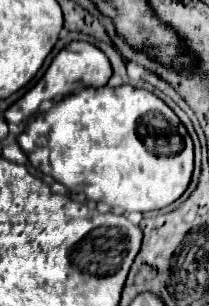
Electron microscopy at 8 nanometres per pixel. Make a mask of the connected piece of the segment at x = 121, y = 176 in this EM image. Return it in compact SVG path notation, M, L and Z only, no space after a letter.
M135 86L85 88L83 92L57 102L49 112L43 112L29 122L27 130L19 136L19 146L37 170L53 176L71 192L83 192L93 202L103 202L123 210L159 210L181 198L193 174L193 142L187 132L177 154L157 156L145 148L143 138L139 136L139 122L149 112L159 110L159 106L165 104L155 94Z

